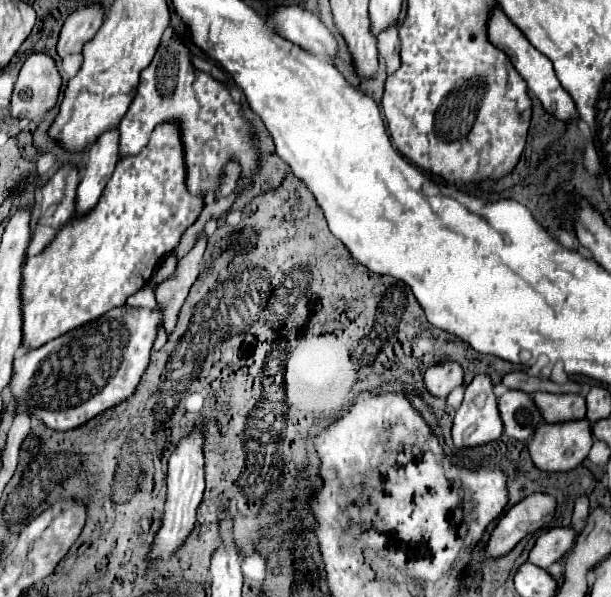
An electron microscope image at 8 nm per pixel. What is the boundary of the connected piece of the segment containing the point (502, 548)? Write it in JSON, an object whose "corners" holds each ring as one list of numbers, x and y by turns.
{"corners":[[531,494,511,506,491,530,485,544,485,556,495,560,515,548,515,544,529,532,539,530,551,520,555,512,555,498,547,494]]}

